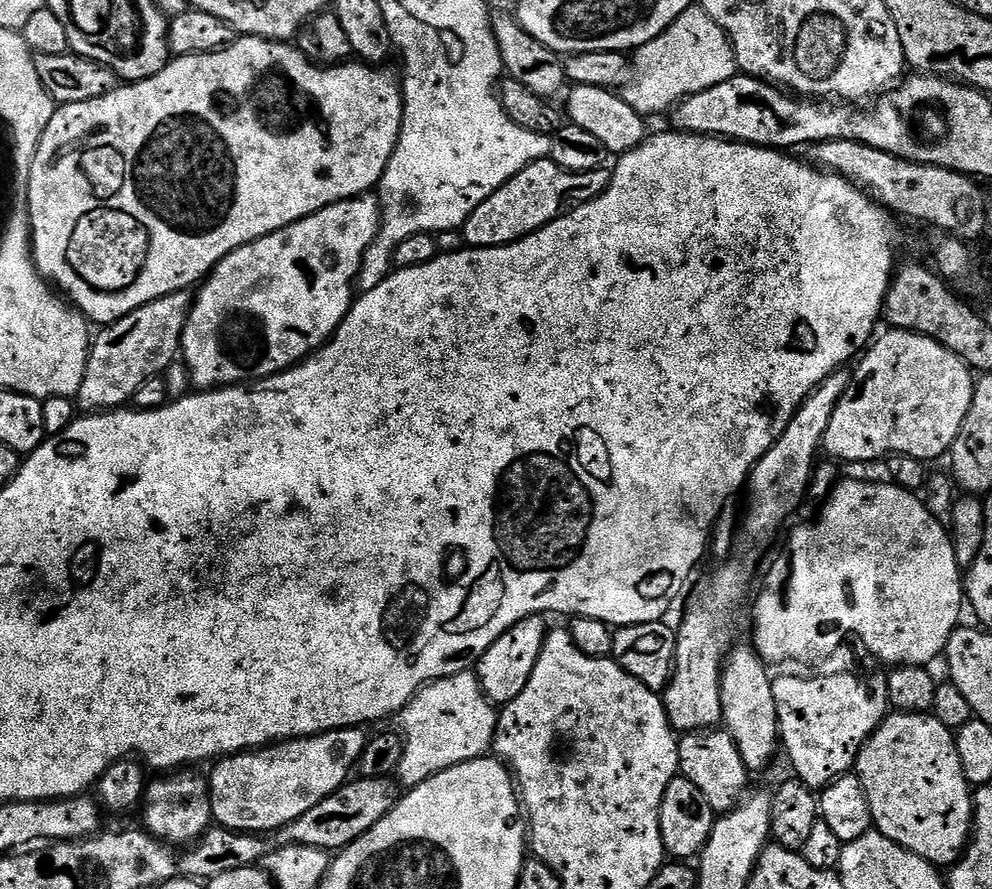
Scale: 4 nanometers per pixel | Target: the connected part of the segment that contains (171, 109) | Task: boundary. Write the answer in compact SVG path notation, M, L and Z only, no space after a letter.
M241 35L234 43L229 44L227 48L221 48L218 52L198 54L197 56L177 56L169 59L168 65L158 74L154 74L145 80L137 80L125 83L123 86L117 86L112 92L102 94L102 98L90 98L86 102L59 105L54 118L50 118L50 126L46 126L46 130L42 134L42 142L38 146L38 154L34 154L34 162L32 163L27 186L28 217L32 227L32 260L36 264L36 269L38 269L45 280L55 285L93 325L107 326L114 323L115 320L121 320L126 314L130 314L158 298L162 298L166 294L183 292L199 285L207 277L208 273L215 268L216 264L222 262L222 258L229 256L234 249L246 246L258 238L270 235L272 232L282 230L286 226L290 226L294 222L298 222L326 206L338 203L339 200L355 200L371 193L379 185L382 174L394 154L394 146L400 137L402 114L404 113L404 94L401 81L398 79L397 73L395 76L394 73L387 72L386 69L387 67L384 66L373 66L363 62L345 62L335 66L321 66L306 59L295 43L283 40L267 40L261 36Z

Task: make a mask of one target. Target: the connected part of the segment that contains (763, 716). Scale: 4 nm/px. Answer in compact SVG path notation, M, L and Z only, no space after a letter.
M748 646L748 648L733 647L726 657L726 663L723 672L720 674L720 697L722 698L722 714L724 715L722 724L723 727L732 735L734 742L738 746L738 750L742 754L742 762L746 762L749 773L756 774L760 772L772 759L776 756L776 748L778 752L778 745L780 744L780 723L778 722L778 710L774 706L774 690L772 689L773 677L768 676L769 665L761 660L759 654L756 652L755 647Z

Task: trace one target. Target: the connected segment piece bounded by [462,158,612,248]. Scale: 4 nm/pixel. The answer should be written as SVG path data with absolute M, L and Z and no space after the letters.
M550 158L535 160L533 164L525 166L521 172L514 174L470 218L466 218L464 227L464 243L469 248L497 248L503 244L512 244L537 232L542 226L554 222L559 216L572 212L578 206L598 198L612 180L612 168L605 166L598 170L585 172L571 172L562 170Z

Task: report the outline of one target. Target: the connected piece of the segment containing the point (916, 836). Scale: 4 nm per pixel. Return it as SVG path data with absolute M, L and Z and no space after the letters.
M893 711L880 723L876 733L864 743L864 749L861 750L860 757L856 760L854 772L855 775L859 776L862 786L866 790L866 798L870 798L870 810L872 811L872 822L875 831L881 832L883 836L890 838L898 846L918 854L924 860L929 860L931 864L937 866L943 866L943 864L951 866L960 859L974 832L974 792L969 785L966 774L962 770L962 762L958 758L953 729L942 726L942 722L938 722L938 718L931 714Z

